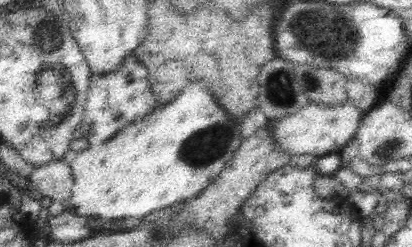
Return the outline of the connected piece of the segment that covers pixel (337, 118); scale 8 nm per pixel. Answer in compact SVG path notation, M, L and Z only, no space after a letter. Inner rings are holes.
M347 100L339 105L323 105L310 101L296 114L269 119L266 129L271 132L271 138L280 145L280 149L290 153L290 156L314 154L321 157L332 152L339 153L355 137L364 115Z

